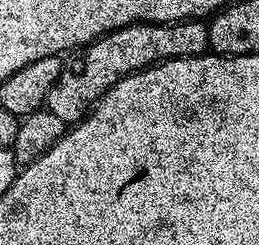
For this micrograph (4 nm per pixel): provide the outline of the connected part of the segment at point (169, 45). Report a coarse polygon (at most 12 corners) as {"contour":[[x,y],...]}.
{"contour":[[130,24],[64,59],[46,111],[74,126],[121,78],[202,56],[207,24]]}

